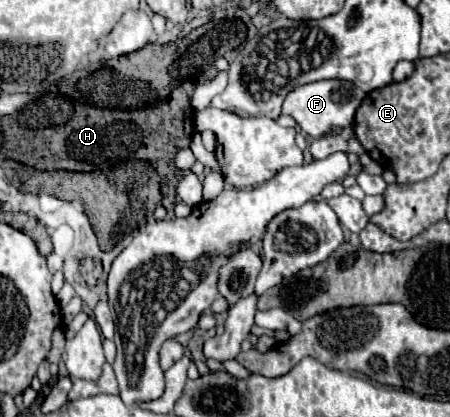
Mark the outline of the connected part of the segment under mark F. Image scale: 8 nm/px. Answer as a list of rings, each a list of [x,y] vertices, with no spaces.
[[[318,80],[318,82],[302,84],[292,92],[288,92],[282,104],[282,114],[292,116],[298,122],[298,126],[312,138],[320,138],[342,126],[352,126],[354,112],[358,104],[362,104],[364,96],[366,94],[348,80]]]

